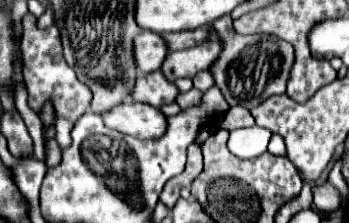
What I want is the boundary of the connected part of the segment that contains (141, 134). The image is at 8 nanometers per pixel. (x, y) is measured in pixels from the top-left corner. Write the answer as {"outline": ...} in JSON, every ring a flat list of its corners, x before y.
{"outline":[[134,101,112,107,102,113,102,119,110,129,138,139,156,139,156,135,162,135,166,127,166,117,158,109]]}

